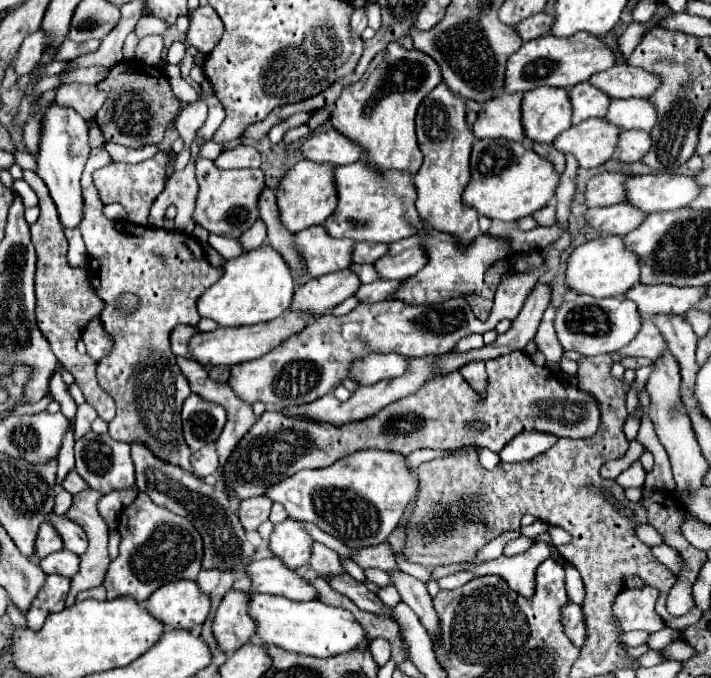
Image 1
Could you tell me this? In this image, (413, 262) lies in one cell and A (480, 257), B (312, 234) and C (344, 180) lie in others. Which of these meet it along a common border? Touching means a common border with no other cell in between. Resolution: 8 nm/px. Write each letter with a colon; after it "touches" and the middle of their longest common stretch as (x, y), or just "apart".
A: touches (423, 263)
B: apart
C: touches (401, 238)

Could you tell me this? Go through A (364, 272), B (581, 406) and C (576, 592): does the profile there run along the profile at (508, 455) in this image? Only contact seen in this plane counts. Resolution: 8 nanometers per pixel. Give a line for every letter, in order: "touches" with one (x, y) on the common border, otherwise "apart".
A: apart
B: touches (530, 430)
C: apart

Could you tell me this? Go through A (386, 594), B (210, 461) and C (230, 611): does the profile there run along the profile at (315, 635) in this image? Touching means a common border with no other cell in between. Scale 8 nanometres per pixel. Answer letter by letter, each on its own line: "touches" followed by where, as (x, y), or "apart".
A: apart
B: apart
C: touches (249, 614)

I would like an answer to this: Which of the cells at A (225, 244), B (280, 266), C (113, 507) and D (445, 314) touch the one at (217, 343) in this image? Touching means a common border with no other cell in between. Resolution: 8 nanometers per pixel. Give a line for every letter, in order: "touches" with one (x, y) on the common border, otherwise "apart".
A: apart
B: touches (254, 324)
C: apart
D: touches (275, 347)

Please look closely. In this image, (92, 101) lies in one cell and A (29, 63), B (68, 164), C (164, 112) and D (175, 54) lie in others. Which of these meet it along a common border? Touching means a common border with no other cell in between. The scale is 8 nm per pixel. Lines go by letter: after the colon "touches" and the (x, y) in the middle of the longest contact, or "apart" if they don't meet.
A: apart
B: touches (72, 107)
C: touches (105, 99)
D: apart

